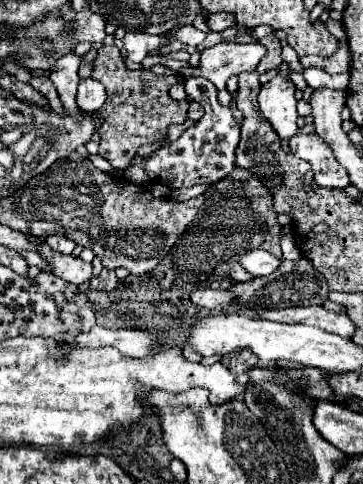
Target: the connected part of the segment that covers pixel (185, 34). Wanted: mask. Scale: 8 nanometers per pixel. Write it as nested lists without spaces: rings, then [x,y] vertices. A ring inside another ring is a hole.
[[[188,26],[188,28],[180,28],[178,32],[173,32],[171,37],[168,39],[171,40],[180,40],[182,44],[186,44],[186,46],[198,46],[198,44],[202,44],[202,40],[206,38],[206,32],[202,32],[202,30],[198,30],[198,28],[192,28],[192,26]]]

